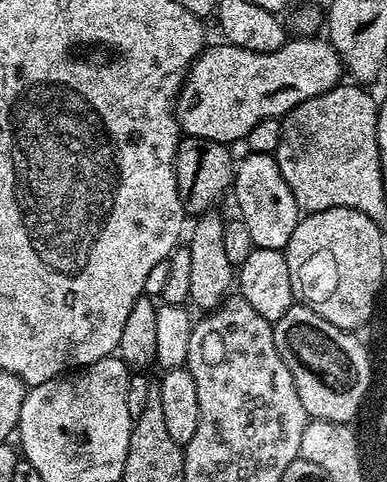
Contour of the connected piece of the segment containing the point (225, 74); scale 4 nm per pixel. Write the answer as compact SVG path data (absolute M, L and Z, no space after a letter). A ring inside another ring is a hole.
M296 36L293 39L293 42L292 39L285 41L284 46L272 54L259 54L227 44L209 45L188 69L188 77L176 96L174 113L181 131L190 138L205 138L225 144L240 142L260 121L267 118L283 119L285 114L298 108L298 104L341 85L340 57L331 42L320 36Z

